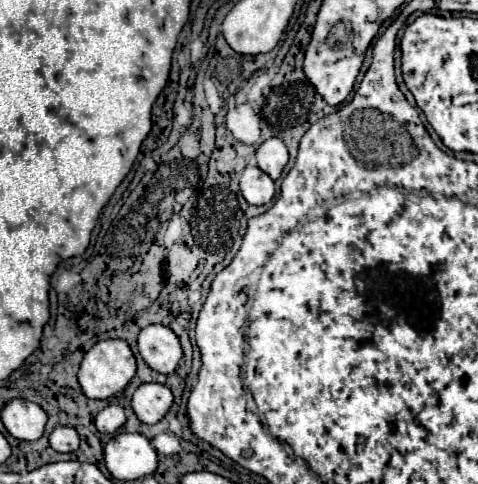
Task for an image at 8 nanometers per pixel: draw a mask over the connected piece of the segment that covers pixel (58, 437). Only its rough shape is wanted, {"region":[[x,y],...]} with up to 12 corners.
{"region":[[56,426],[50,446],[56,452],[74,452],[80,436],[74,428]]}

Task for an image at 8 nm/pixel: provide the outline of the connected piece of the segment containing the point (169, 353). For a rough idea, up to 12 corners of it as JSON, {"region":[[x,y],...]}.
{"region":[[162,324],[140,330],[138,352],[152,370],[172,374],[178,336]]}

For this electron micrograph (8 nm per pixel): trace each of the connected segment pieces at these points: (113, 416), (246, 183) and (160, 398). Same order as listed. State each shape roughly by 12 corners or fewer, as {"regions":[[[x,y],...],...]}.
{"regions":[[[110,404],[94,418],[96,428],[114,434],[124,426],[126,414],[120,404]],[[246,166],[240,192],[248,204],[270,204],[274,180],[258,166]],[[140,384],[132,408],[140,422],[156,424],[174,396],[164,384]]]}

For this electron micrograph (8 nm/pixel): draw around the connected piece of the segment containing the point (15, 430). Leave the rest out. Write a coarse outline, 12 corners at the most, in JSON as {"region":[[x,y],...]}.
{"region":[[12,398],[2,408],[8,434],[38,440],[46,412],[30,400]]}

